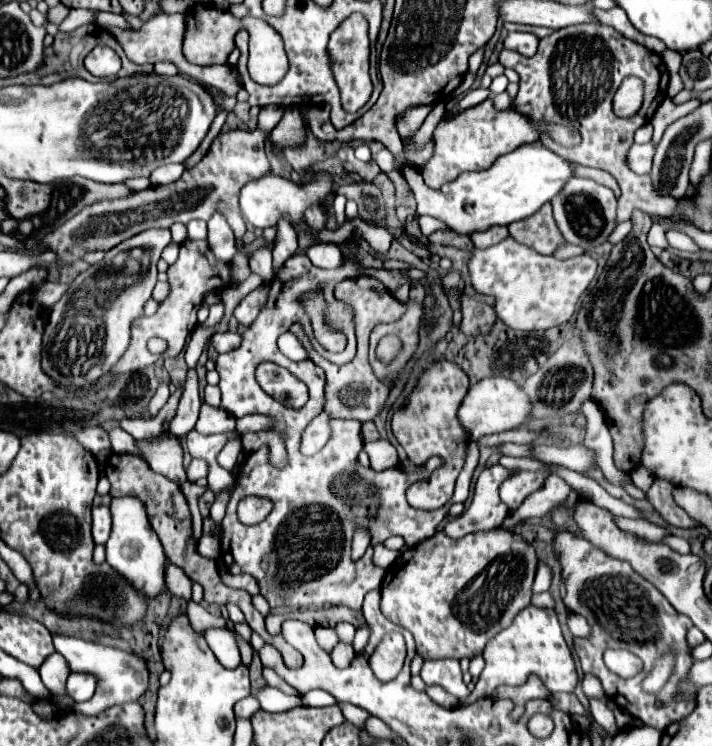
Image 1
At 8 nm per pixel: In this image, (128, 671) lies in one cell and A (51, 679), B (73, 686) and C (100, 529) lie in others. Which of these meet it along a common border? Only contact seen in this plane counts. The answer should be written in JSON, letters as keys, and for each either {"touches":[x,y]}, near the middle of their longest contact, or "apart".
{"A":{"touches":[66,660]},"B":{"touches":[95,682]},"C":"apart"}

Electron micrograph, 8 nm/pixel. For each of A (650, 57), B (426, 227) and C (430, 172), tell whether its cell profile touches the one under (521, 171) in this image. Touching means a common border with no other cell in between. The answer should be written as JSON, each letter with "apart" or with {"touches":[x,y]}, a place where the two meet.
{"A":{"touches":[558,154]},"B":{"touches":[434,217]},"C":{"touches":[468,170]}}

